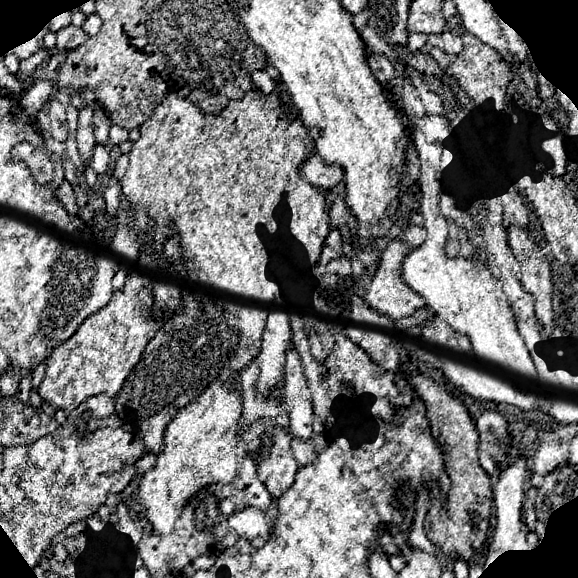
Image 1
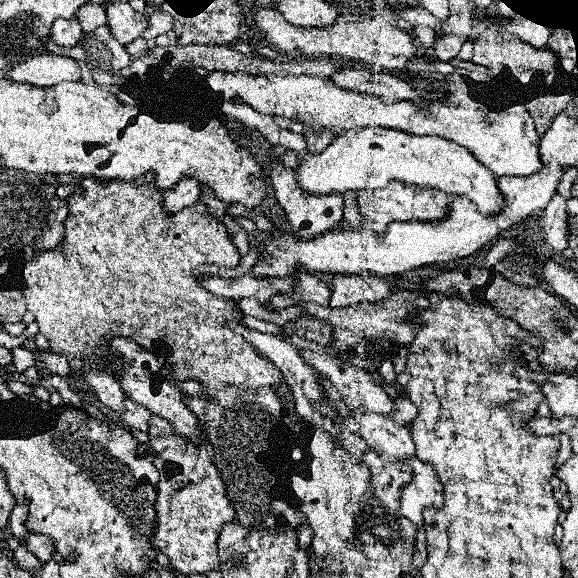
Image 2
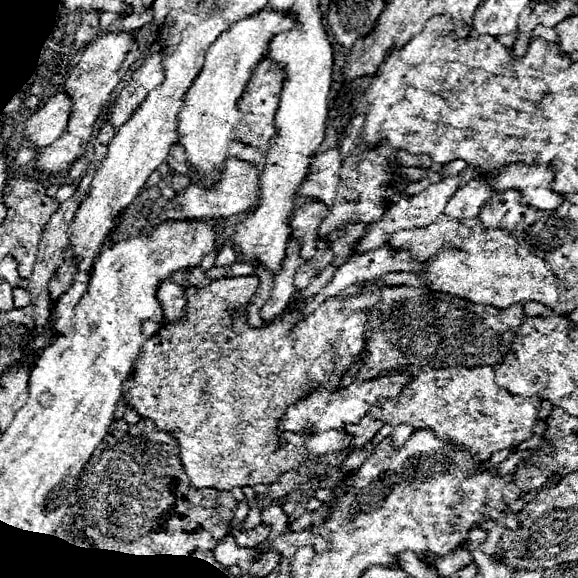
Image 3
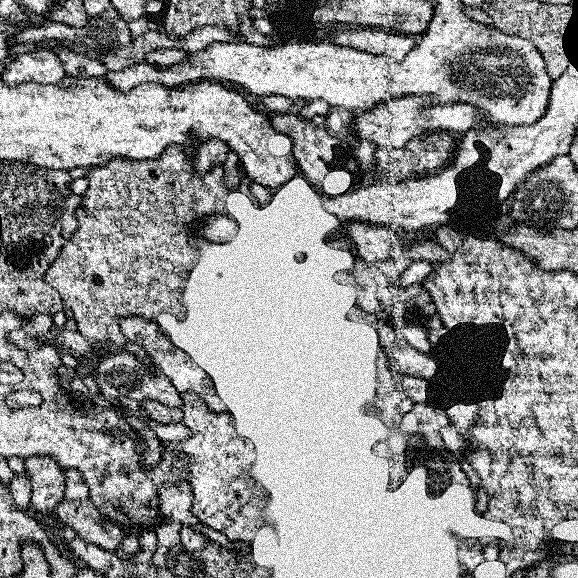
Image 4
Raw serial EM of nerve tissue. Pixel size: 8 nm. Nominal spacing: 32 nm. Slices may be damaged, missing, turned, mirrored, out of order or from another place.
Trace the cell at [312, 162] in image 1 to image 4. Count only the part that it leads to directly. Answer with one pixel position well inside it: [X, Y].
[214, 154]

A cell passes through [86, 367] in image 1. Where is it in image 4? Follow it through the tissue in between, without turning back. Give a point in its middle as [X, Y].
[234, 473]

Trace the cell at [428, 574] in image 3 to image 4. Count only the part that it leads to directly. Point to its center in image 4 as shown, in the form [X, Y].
[77, 489]

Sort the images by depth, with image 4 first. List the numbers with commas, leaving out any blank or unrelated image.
4, 3, 2, 1

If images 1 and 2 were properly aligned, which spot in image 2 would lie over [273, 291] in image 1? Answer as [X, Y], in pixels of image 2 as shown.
[236, 305]

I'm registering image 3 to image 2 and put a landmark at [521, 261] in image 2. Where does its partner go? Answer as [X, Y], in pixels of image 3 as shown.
[357, 10]

